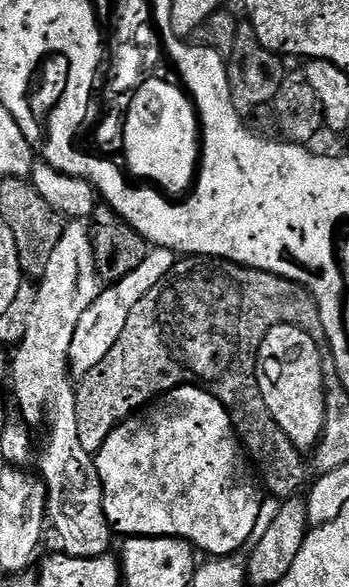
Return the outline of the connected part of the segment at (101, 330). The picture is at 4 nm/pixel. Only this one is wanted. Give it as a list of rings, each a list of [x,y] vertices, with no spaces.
[[[152,248],[137,271],[125,275],[125,279],[108,284],[99,292],[97,299],[93,299],[89,311],[81,315],[77,331],[73,331],[73,343],[69,343],[67,352],[70,372],[74,376],[76,373],[76,378],[81,379],[86,373],[93,371],[93,367],[97,367],[97,363],[101,363],[101,359],[105,359],[105,355],[113,351],[113,343],[117,343],[117,339],[121,339],[121,331],[125,331],[125,319],[129,319],[129,311],[133,311],[133,307],[141,303],[141,299],[145,299],[145,295],[153,291],[153,287],[157,287],[157,283],[162,281],[176,260],[177,254],[172,249]]]

